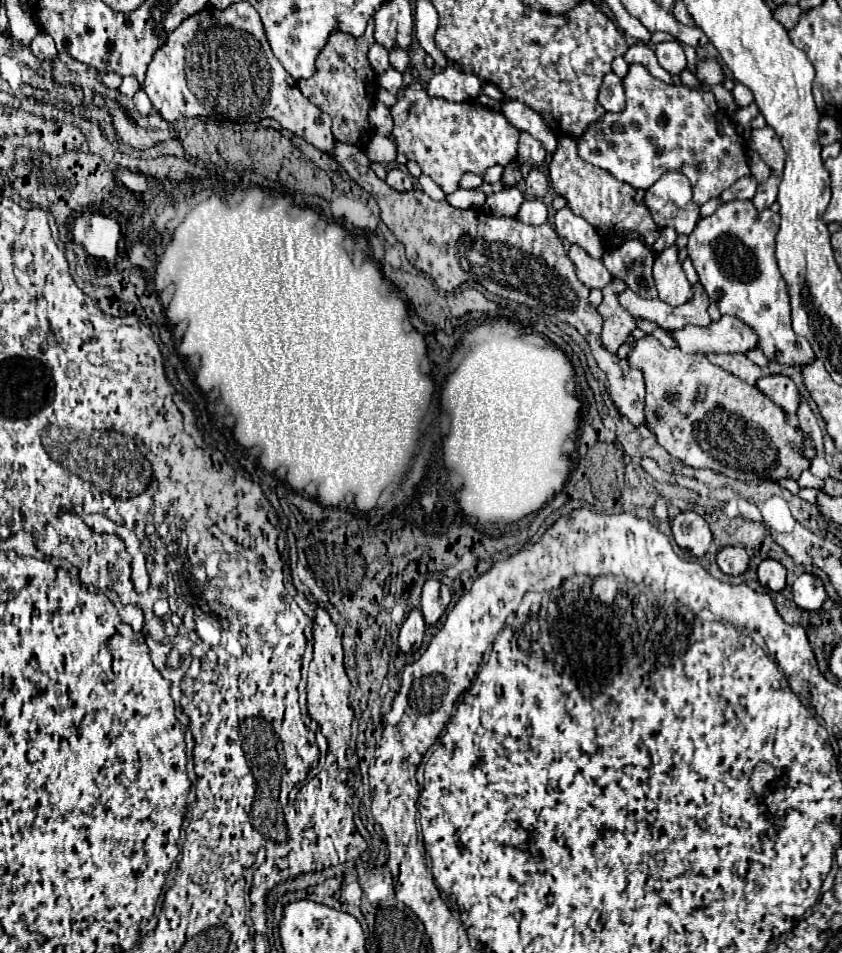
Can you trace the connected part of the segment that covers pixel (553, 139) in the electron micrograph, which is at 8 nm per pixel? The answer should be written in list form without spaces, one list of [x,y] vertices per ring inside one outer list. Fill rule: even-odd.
[[[502,99],[502,113],[520,131],[528,131],[532,137],[542,139],[542,145],[548,153],[554,153],[558,149],[558,137],[556,133],[544,123],[542,115],[532,111],[528,105],[516,101],[516,99]]]

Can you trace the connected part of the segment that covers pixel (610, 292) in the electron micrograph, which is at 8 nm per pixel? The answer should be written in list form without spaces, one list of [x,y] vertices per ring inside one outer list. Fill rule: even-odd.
[[[612,277],[612,281],[602,289],[602,303],[598,305],[598,313],[604,317],[602,339],[608,339],[608,351],[616,353],[624,339],[638,327],[636,317],[632,317],[618,303],[618,295],[626,291],[626,283],[622,279]]]

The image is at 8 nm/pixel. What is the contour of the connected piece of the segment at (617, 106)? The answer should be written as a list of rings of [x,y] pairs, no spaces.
[[[608,73],[600,87],[600,104],[607,112],[624,111],[624,89],[620,85],[620,79],[614,73]]]

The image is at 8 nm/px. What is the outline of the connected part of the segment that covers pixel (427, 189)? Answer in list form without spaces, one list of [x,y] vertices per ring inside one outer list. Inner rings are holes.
[[[422,175],[418,181],[420,181],[420,185],[422,185],[422,191],[424,191],[424,193],[428,193],[432,199],[444,199],[442,189],[440,189],[440,187],[430,179],[430,177]]]

